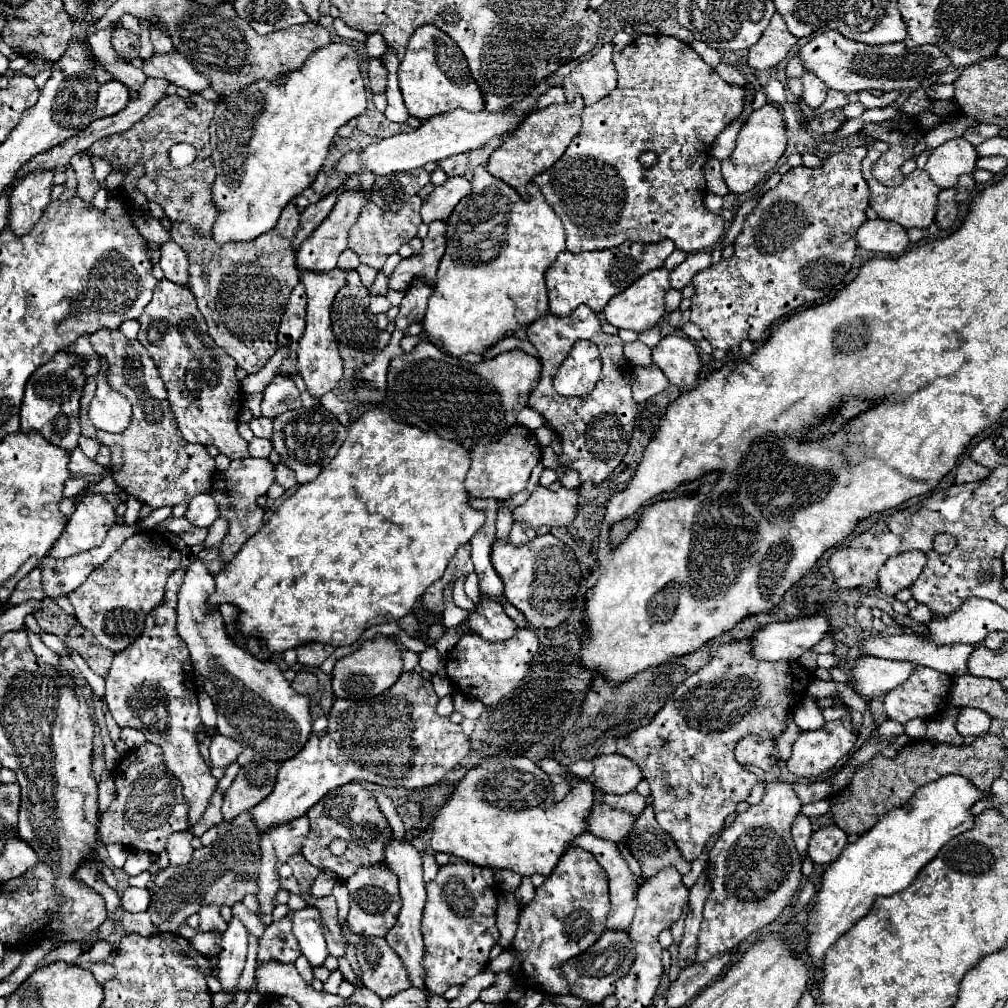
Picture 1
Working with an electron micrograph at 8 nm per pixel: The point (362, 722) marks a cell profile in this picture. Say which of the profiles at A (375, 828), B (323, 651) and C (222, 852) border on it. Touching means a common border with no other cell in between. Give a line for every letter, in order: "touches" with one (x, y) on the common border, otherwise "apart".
A: touches (329, 791)
B: apart
C: touches (254, 822)

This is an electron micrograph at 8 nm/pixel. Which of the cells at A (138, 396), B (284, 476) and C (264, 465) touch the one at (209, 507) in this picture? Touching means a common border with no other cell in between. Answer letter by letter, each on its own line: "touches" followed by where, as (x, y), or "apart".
A: touches (199, 494)
B: apart
C: touches (215, 503)

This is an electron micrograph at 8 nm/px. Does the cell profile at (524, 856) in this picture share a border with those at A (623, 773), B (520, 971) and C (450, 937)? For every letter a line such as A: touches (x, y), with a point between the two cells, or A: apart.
A: touches (594, 785)
B: touches (559, 860)
C: touches (479, 865)

